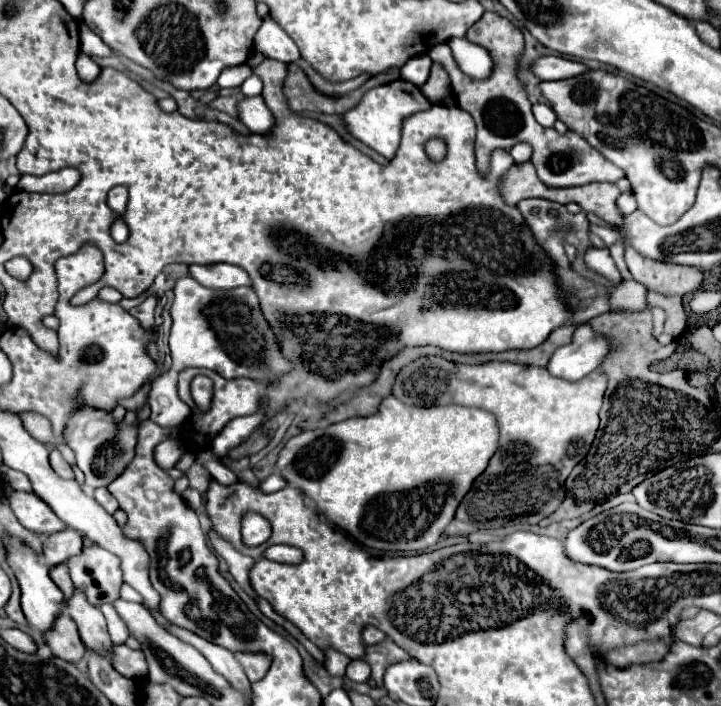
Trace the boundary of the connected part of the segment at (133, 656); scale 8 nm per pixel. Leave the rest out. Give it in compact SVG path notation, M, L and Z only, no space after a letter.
M114 646L114 662L112 666L126 678L142 680L146 678L146 660L140 650L130 650L128 646Z

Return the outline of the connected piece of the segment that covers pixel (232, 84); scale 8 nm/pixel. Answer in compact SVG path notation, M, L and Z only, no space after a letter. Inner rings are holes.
M242 64L242 66L234 66L234 68L226 68L220 76L218 76L218 86L220 88L238 88L248 76L252 74L250 66L248 64Z

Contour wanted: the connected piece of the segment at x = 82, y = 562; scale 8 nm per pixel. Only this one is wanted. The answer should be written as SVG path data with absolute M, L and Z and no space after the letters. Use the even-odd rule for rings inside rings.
M88 546L82 554L68 560L70 578L74 586L86 594L92 606L114 602L120 596L122 570L118 556L102 550L100 546Z

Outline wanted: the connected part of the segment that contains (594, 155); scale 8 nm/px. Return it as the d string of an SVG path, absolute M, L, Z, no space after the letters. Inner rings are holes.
M484 12L482 18L468 30L468 40L476 42L484 48L490 48L494 56L494 74L486 82L476 82L472 78L466 78L454 66L452 52L448 44L438 44L434 46L428 56L432 62L438 62L444 66L444 70L450 76L452 92L458 102L458 106L466 112L472 114L476 126L478 126L478 136L476 136L476 158L478 158L478 168L484 172L488 168L488 160L492 150L496 148L512 148L518 142L526 142L532 146L532 158L530 162L536 168L538 178L548 186L548 188L572 188L572 186L582 186L588 182L616 182L624 174L618 170L614 164L606 162L592 146L586 144L584 138L578 138L578 134L564 134L560 136L554 128L542 128L534 116L532 116L532 104L526 98L524 86L516 78L516 68L518 68L518 54L524 50L524 38L522 32L506 18L494 14L494 12Z

